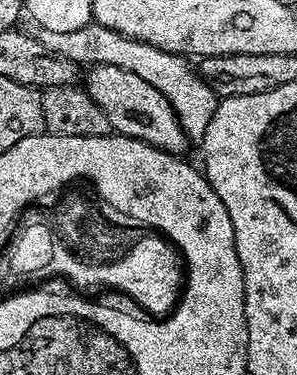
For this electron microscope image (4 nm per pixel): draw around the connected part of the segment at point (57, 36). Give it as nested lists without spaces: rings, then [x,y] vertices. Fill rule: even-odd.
[[[95,21],[83,25],[83,29],[71,29],[71,33],[41,31],[39,38],[52,52],[69,58],[78,65],[84,65],[86,68],[95,65],[119,65],[119,69],[127,69],[143,77],[143,81],[155,85],[155,89],[159,89],[159,93],[163,93],[163,97],[171,101],[171,109],[175,109],[189,140],[200,141],[203,133],[207,133],[207,124],[211,122],[211,117],[215,117],[219,97],[200,70],[194,64],[193,67],[189,64],[192,62],[186,56],[167,53],[163,49],[155,49],[155,45],[123,37],[115,29],[104,27]]]

